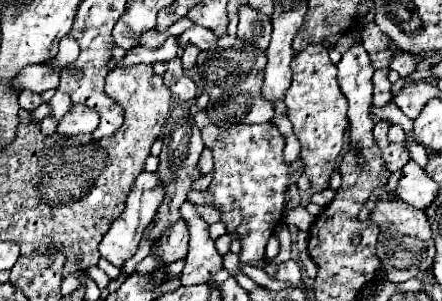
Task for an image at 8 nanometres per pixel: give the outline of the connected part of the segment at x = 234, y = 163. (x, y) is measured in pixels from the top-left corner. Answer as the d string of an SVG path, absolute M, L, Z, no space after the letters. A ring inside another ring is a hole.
M191 106L191 116L201 128L203 142L213 150L215 158L215 178L209 186L215 208L219 208L229 234L241 240L243 252L241 262L261 260L265 256L265 244L275 232L279 218L285 208L285 192L291 184L297 184L305 172L305 164L297 158L293 164L285 162L283 148L285 138L273 122L267 124L237 124L231 128L219 128L209 118L207 112Z

